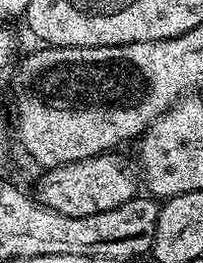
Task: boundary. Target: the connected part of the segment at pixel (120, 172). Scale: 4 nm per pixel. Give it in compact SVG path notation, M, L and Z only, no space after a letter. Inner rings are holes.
M116 153L95 155L82 161L67 163L43 172L40 184L36 187L35 198L39 206L48 207L66 217L90 217L106 209L118 209L126 201L137 198L138 179L132 171L116 156Z

